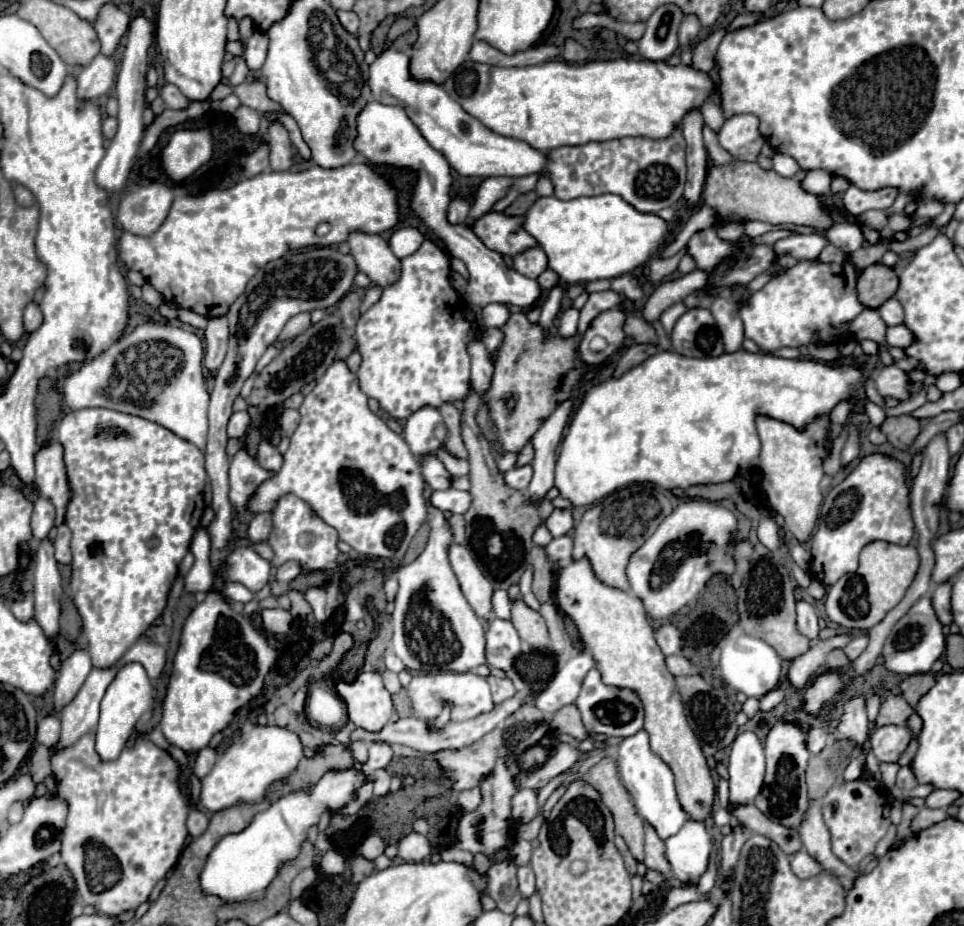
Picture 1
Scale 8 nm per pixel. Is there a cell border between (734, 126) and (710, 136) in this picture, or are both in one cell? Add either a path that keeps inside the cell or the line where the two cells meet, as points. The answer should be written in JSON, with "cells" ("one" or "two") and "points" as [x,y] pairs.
{"cells":"two","points":[[717,132],[719,143],[730,153],[730,156],[735,157],[736,160]]}

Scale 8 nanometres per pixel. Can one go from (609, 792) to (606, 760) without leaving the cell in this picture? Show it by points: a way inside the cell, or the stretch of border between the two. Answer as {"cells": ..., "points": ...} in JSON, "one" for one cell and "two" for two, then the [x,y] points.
{"cells":"one","points":[[600,776]]}

